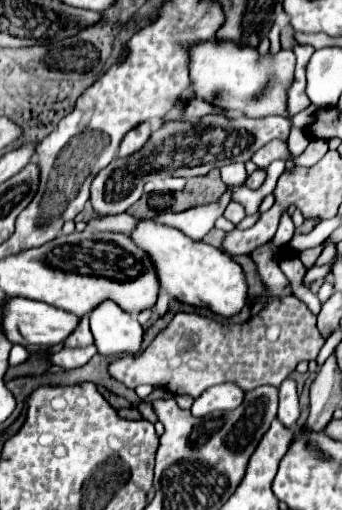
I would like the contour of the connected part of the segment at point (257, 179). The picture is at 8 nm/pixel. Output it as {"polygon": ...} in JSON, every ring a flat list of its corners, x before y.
{"polygon":[[254,170,248,178,246,178,246,186,250,188,250,190,258,190,262,184,264,184,264,180,266,180,266,170]]}

